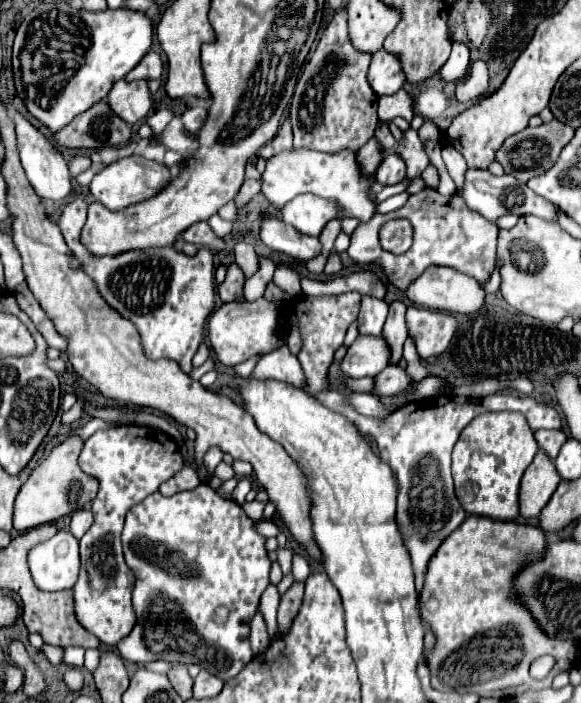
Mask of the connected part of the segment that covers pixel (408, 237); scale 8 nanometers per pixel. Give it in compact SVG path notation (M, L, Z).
M407 220L385 222L379 230L381 246L393 254L403 254L413 242L413 228Z

